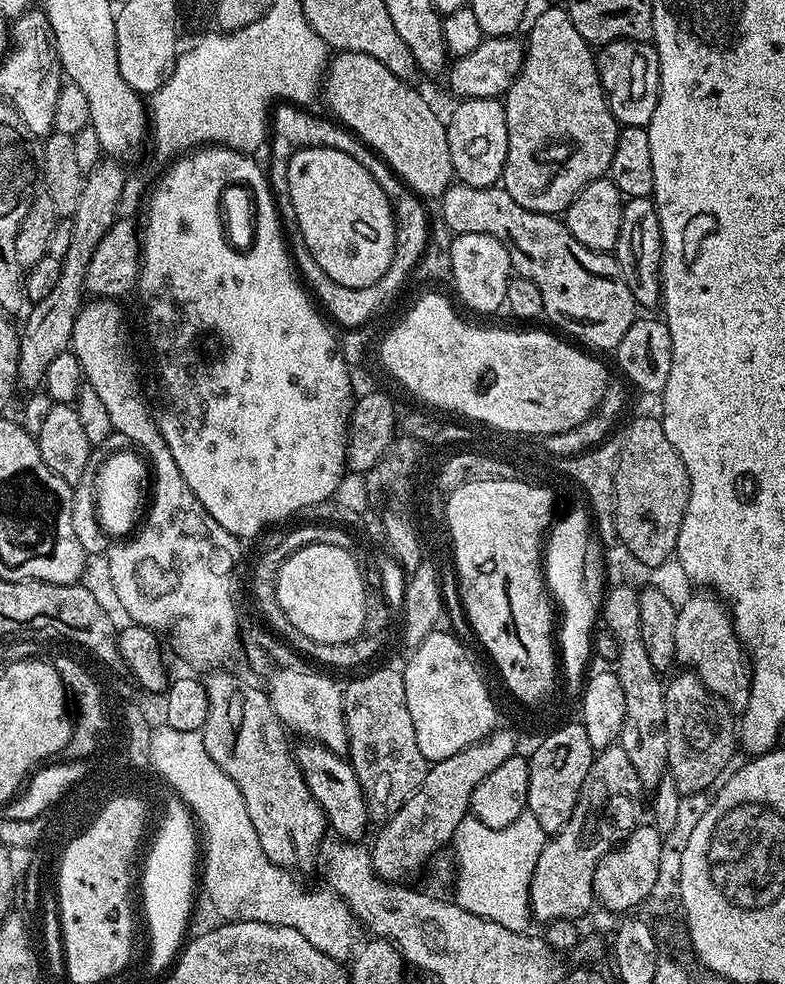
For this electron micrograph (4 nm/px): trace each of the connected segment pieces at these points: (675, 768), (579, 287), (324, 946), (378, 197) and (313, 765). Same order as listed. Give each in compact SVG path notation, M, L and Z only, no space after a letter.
M680 670L672 681L669 679L664 697L670 777L683 795L707 793L725 775L726 764L738 752L737 717L727 702L715 696L691 670Z
M453 182L447 188L443 196L439 197L440 216L443 227L447 228L452 234L471 234L473 236L493 236L498 238L498 242L502 242L502 246L506 246L506 254L510 254L510 262L514 269L515 275L524 276L530 282L534 282L534 286L538 286L538 290L542 294L542 306L544 307L543 319L549 320L553 324L553 329L559 330L561 333L567 334L569 337L577 336L581 340L581 345L592 348L608 348L615 350L618 342L622 342L622 334L626 334L626 330L630 330L632 323L638 319L638 305L636 299L630 294L630 286L626 286L626 278L622 278L622 270L616 265L615 255L606 252L595 252L586 246L582 246L582 242L578 242L578 238L574 238L574 234L570 234L570 230L564 225L563 219L557 218L555 215L547 212L535 212L534 210L526 210L526 206L518 206L518 202L514 202L514 198L510 198L510 194L502 186L495 188L475 188L474 186L466 186L459 182Z
M167 726L153 727L147 739L147 752L151 760L151 767L166 783L172 787L171 791L183 800L188 812L194 817L199 831L204 831L202 838L202 874L204 870L204 892L208 895L210 903L216 907L216 912L225 921L233 920L257 920L263 924L277 924L278 926L290 926L310 942L310 946L318 946L322 954L341 962L347 961L357 951L361 925L358 923L352 911L346 906L335 892L323 890L315 892L312 888L303 888L295 880L293 873L287 868L270 862L259 845L257 831L246 812L246 802L239 792L235 782L217 766L207 753L203 745L200 732L187 732L186 730L174 730Z
M303 148L288 163L288 189L298 218L299 239L338 286L374 286L390 270L396 245L392 203L362 162L354 162L342 150Z
M301 739L299 743L300 745L296 744L294 748L296 762L318 806L325 812L327 827L333 833L336 831L335 835L345 842L363 841L370 823L368 803L362 794L362 786L354 774L352 765L344 756L334 754L326 746L317 744L315 740Z

